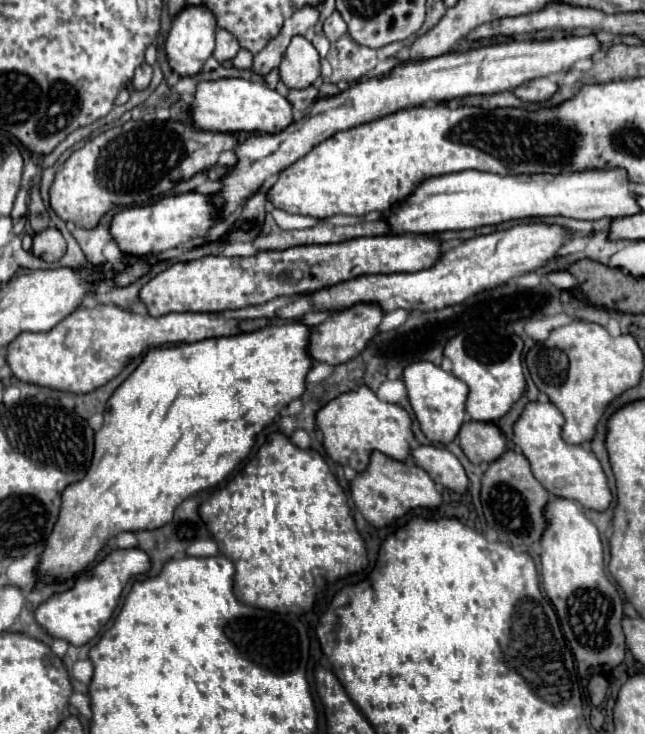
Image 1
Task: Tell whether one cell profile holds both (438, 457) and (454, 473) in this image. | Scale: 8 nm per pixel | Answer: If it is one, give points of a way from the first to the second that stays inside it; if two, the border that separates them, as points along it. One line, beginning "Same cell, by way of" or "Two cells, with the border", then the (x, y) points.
Same cell, by way of (450, 475)

